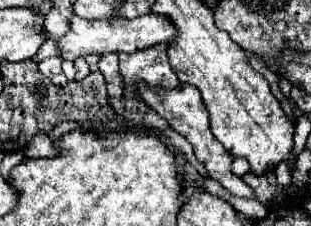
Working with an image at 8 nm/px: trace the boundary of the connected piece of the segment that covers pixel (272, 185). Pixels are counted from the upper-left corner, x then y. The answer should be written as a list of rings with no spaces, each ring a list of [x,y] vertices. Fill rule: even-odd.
[[[275,169],[267,171],[265,175],[255,175],[255,173],[245,173],[243,181],[247,181],[247,185],[251,185],[257,193],[257,201],[261,203],[271,203],[275,199],[275,191],[277,191],[277,179],[275,179]]]

